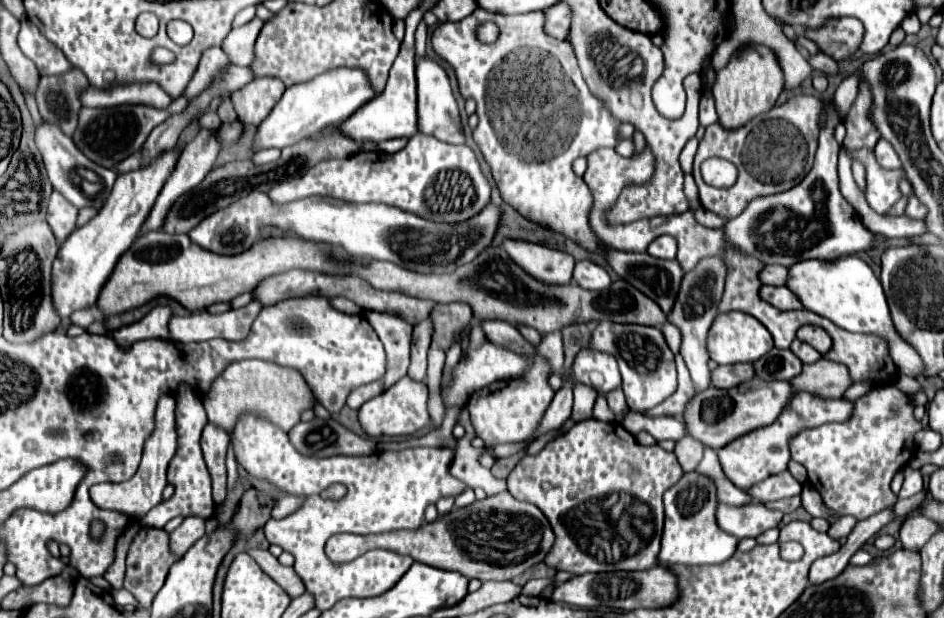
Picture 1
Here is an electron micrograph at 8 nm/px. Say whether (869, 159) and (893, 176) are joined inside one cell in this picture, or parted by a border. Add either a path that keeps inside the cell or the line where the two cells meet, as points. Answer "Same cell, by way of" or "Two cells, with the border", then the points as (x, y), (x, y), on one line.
Same cell, by way of (884, 174)

